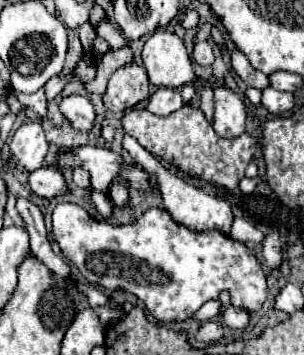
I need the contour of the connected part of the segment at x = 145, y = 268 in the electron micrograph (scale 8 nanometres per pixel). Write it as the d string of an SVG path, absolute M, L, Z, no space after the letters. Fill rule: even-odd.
M59 203L53 211L53 239L59 243L63 255L75 263L87 283L115 293L133 293L159 323L173 323L189 319L201 305L211 299L219 299L221 291L229 291L231 305L245 309L251 315L259 313L267 299L267 279L255 251L231 239L221 231L191 231L181 223L175 223L165 209L147 209L137 221L125 225L111 225L107 221L93 219L83 207L75 203Z

